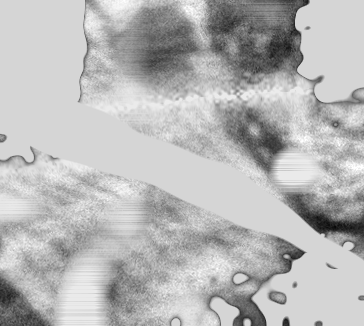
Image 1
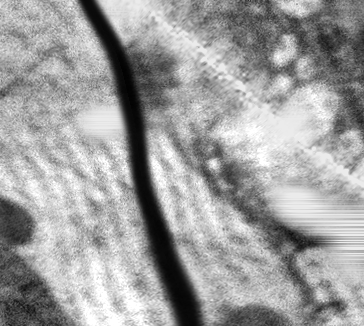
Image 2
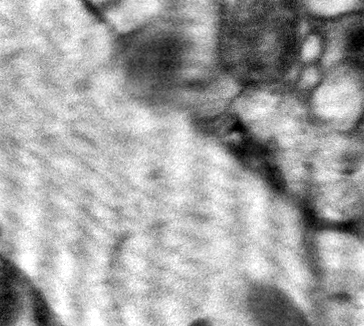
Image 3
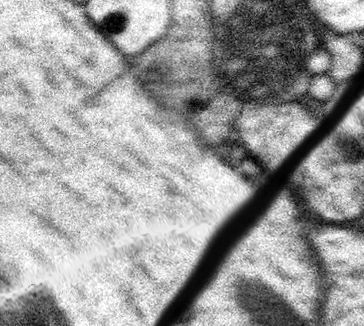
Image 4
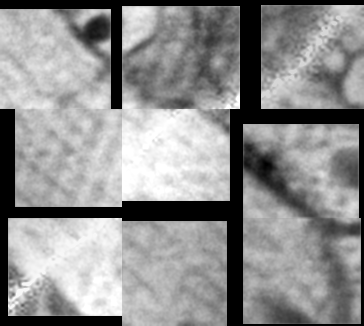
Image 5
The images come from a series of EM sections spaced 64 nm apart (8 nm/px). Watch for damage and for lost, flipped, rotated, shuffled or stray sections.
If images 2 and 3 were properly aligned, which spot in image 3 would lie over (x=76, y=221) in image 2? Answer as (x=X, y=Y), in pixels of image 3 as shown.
(x=45, y=223)

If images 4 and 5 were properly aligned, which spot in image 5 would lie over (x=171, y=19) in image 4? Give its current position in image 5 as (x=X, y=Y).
(x=158, y=21)

